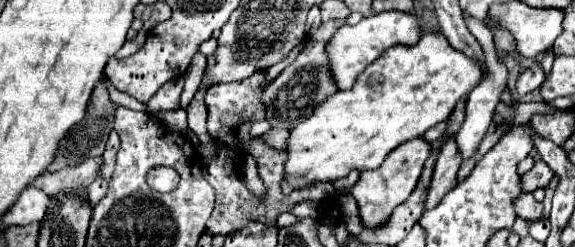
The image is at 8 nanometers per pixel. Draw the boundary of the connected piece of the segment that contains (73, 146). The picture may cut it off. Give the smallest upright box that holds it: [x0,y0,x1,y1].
[48,79,116,171]

